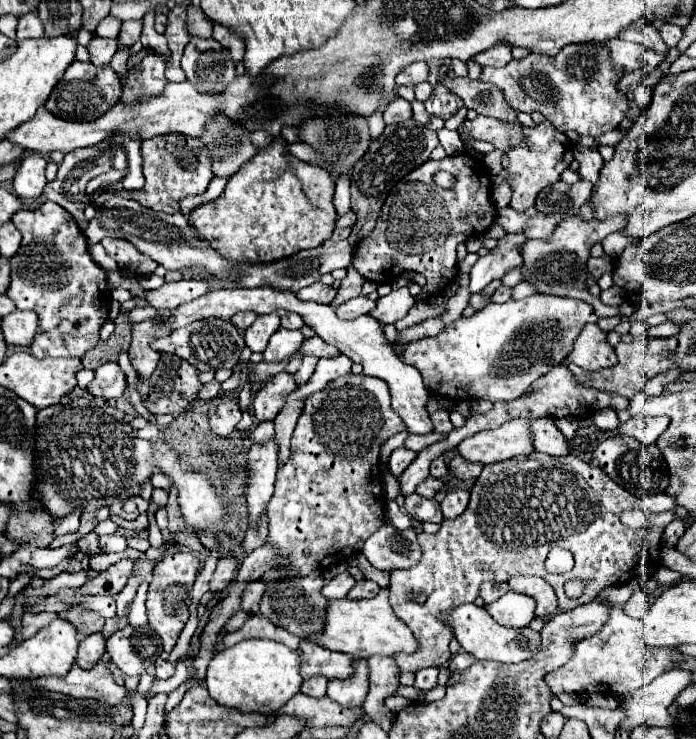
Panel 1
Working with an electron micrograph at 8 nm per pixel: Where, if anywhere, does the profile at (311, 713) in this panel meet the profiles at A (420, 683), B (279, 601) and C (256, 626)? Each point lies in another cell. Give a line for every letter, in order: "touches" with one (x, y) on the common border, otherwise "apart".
A: apart
B: apart
C: apart

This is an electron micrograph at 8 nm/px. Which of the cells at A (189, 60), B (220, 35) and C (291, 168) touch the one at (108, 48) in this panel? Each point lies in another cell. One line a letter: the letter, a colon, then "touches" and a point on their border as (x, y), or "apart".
A: apart
B: apart
C: apart

